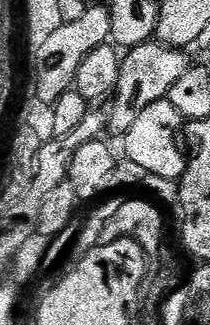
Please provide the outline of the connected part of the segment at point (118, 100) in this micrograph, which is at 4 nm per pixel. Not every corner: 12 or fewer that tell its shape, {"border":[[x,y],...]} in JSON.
{"border":[[152,41],[122,56],[109,110],[119,137],[166,99],[188,52]]}

